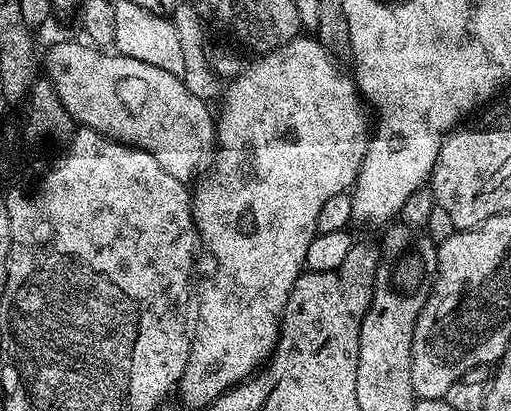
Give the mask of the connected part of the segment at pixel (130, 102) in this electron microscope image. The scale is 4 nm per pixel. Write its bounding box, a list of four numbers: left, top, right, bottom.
[41,38,215,181]

